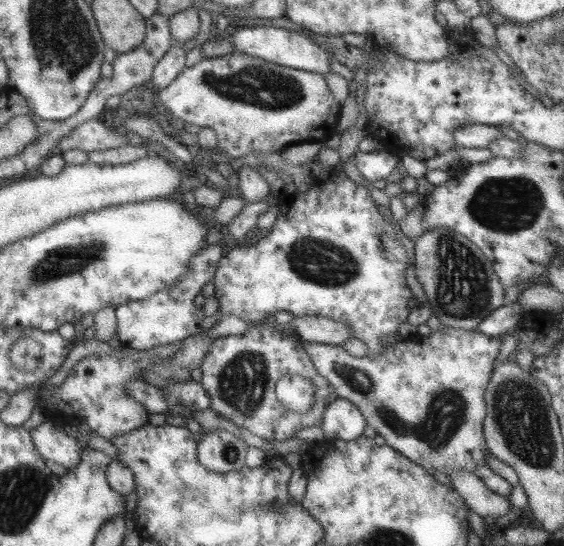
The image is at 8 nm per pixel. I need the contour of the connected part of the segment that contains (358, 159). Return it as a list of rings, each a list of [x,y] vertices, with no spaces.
[[[383,149],[377,152],[361,152],[354,156],[356,169],[369,182],[389,179],[394,168],[400,165],[400,158]]]

